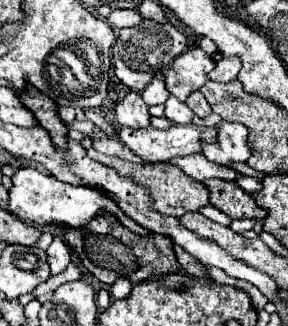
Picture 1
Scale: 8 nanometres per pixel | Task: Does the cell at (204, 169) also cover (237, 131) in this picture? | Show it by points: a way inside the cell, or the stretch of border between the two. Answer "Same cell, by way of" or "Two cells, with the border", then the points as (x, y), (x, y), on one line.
Two cells, with the border (201, 152), (202, 154), (204, 154), (204, 156), (206, 156), (208, 160), (210, 160), (210, 162), (215, 162), (216, 164), (222, 166), (229, 166)

